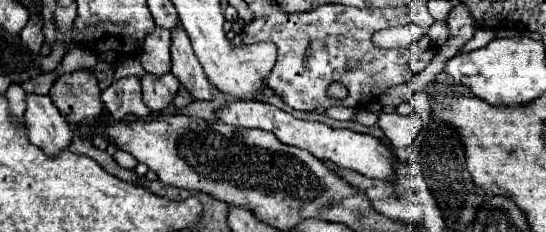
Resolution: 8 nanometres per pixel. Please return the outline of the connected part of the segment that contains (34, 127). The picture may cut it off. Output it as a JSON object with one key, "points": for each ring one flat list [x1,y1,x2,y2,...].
{"points":[[28,95,28,109,24,123,28,127,28,139,32,145,44,149,48,157,56,157,72,143,72,129,60,115,50,97]]}

